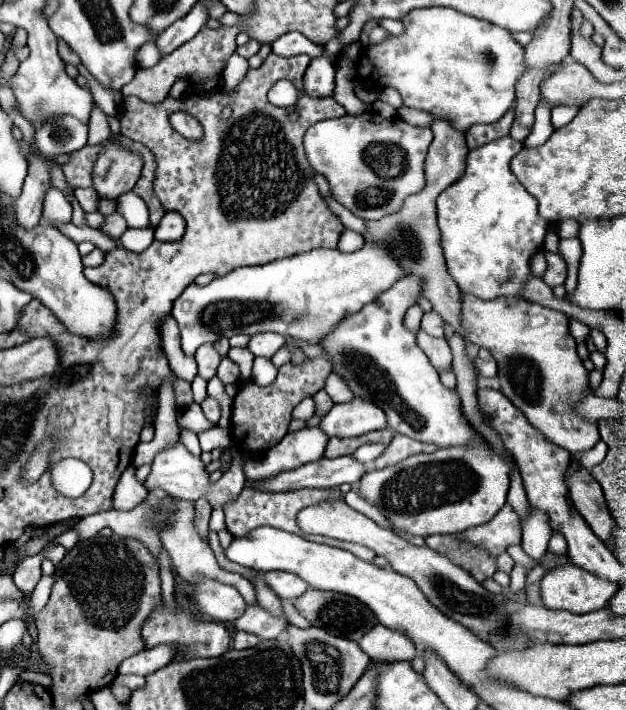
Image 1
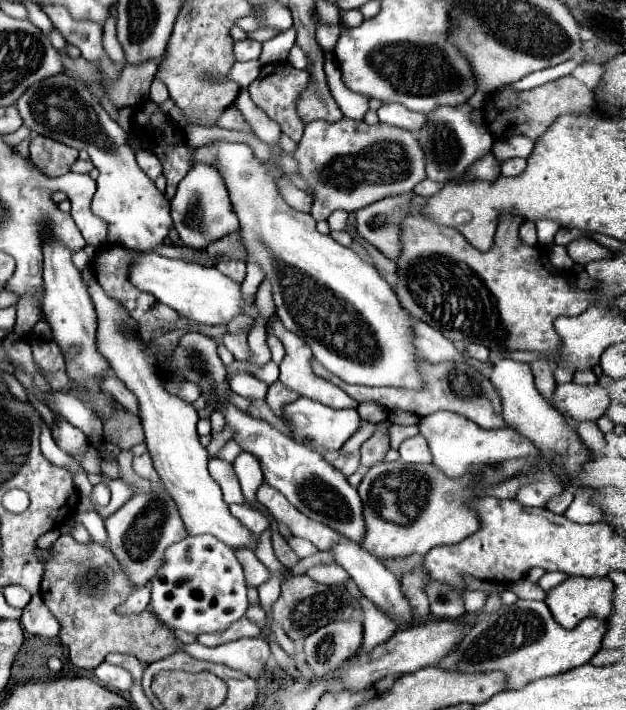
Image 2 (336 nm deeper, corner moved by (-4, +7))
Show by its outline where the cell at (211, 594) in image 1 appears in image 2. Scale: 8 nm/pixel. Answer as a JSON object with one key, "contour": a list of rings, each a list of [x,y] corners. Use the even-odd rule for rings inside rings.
{"contour":[[[188,535],[168,547],[164,563],[152,579],[150,609],[170,629],[182,629],[192,635],[222,631],[244,617],[248,609],[246,581],[234,549],[212,535]]]}

